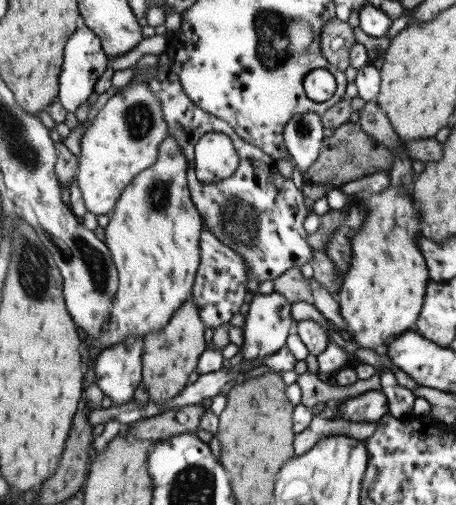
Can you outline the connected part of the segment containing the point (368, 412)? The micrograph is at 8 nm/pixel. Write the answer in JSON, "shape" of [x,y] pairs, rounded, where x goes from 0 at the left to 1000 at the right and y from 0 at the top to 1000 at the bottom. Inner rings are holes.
{"shape":[[[809,772],[757,790],[737,832],[768,836],[829,836],[853,818],[851,794],[838,772]]]}

